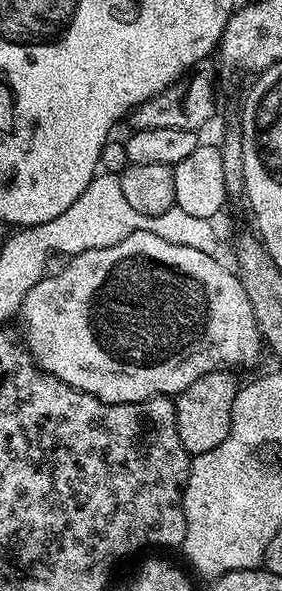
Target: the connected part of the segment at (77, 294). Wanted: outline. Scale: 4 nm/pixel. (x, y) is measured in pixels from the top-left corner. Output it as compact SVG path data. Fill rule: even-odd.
M134 231L126 235L126 239L110 247L87 249L69 256L68 266L61 273L56 273L53 277L52 274L45 275L34 287L30 287L30 291L24 296L24 304L20 306L18 317L18 321L24 324L23 344L30 350L32 360L39 368L70 387L94 395L107 405L135 405L137 401L150 401L153 397L171 398L186 391L186 387L190 387L194 379L202 379L202 375L207 373L214 373L225 367L232 371L244 369L260 357L260 328L254 319L254 307L250 307L250 299L242 287L239 276L231 268L224 269L223 263L215 261L216 259L213 254L197 251L194 247L178 247L178 243L170 243L150 231Z

